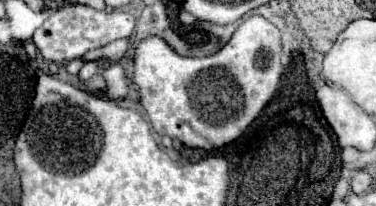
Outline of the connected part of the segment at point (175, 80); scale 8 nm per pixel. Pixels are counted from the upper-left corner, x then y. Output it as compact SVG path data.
M250 16L220 52L206 58L180 56L160 36L144 38L134 52L132 80L138 84L140 104L158 134L210 152L234 142L270 102L282 76L280 54L278 28L262 16Z

